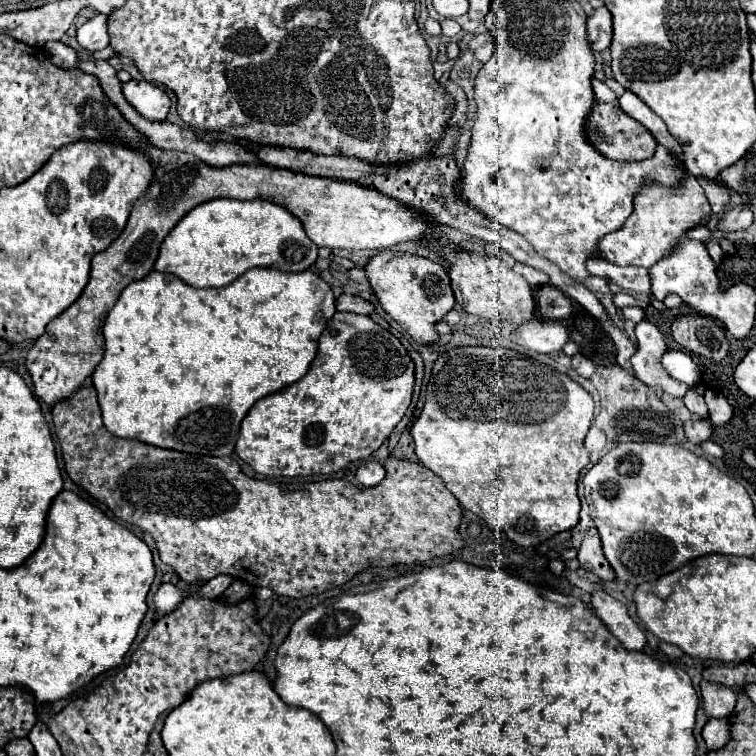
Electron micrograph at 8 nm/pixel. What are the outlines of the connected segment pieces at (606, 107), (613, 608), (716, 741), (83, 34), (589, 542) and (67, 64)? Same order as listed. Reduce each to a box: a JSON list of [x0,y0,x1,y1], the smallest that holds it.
[[586,101,656,161],[592,591,646,651],[702,719,730,751],[76,15,110,51],[578,533,614,581],[46,41,80,69]]

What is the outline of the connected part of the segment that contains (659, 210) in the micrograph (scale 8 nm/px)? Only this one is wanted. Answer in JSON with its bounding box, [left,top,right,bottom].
[598,173,711,269]

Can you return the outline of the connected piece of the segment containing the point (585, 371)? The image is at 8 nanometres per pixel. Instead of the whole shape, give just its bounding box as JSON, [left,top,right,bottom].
[572,353,596,377]

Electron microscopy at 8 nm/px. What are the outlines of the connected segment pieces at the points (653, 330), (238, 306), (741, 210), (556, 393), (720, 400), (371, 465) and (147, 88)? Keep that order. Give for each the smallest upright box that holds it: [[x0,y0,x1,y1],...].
[[630,317,700,399],[92,267,336,457],[718,205,752,233],[412,347,594,547],[704,389,734,427],[356,461,386,487],[122,81,170,121]]

